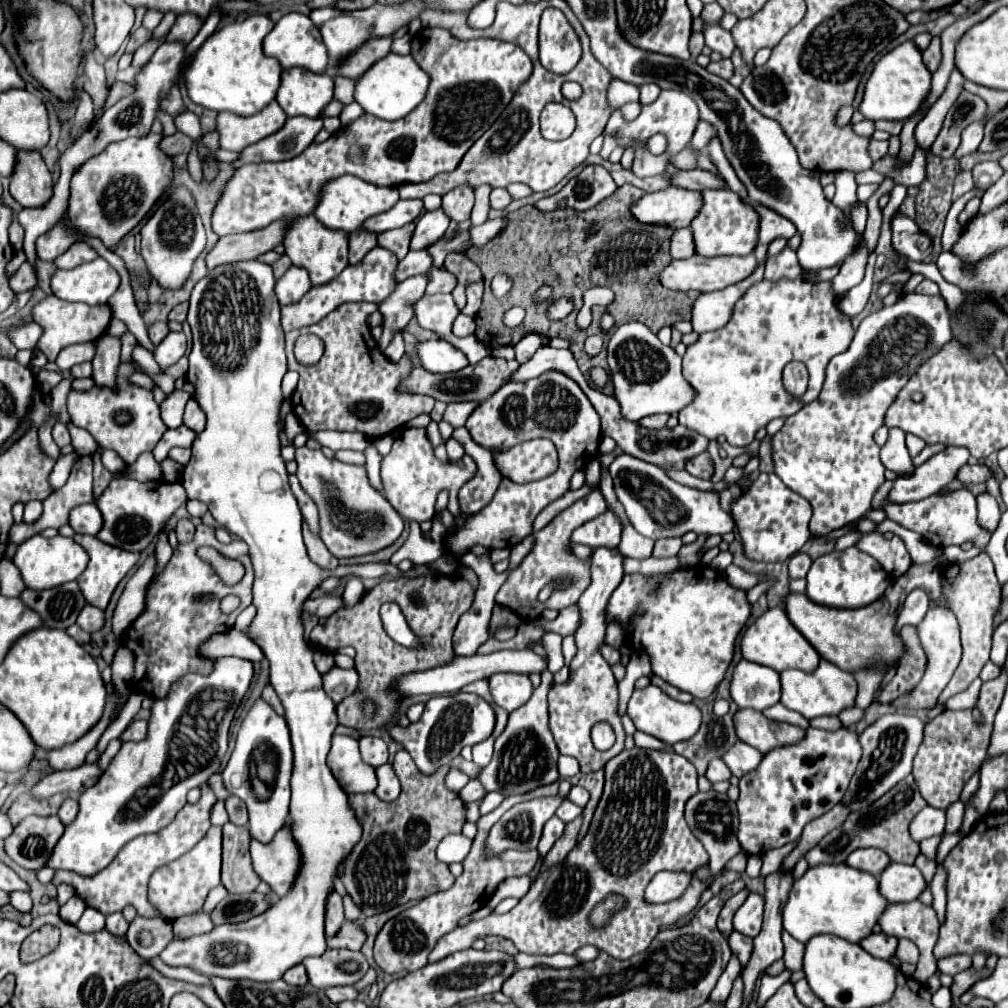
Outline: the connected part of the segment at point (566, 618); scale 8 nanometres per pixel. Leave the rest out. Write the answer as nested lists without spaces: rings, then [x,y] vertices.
[[[569,606],[565,610],[559,612],[559,616],[555,620],[543,620],[543,618],[537,618],[535,624],[543,626],[545,630],[551,630],[551,632],[557,632],[561,636],[569,636],[575,632],[577,624],[579,624],[579,608],[577,606]]]

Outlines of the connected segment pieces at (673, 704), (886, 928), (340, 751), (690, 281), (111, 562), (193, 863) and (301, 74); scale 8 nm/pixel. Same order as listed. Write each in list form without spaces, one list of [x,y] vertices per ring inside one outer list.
[[[653,684],[643,688],[643,690],[633,692],[633,696],[629,700],[629,706],[627,706],[627,714],[631,716],[637,730],[643,730],[643,732],[651,734],[651,736],[663,740],[665,744],[677,744],[677,742],[689,740],[693,734],[697,734],[697,730],[701,726],[701,718],[703,718],[701,710],[693,702],[689,702],[689,704],[677,702]]]
[[[917,902],[907,904],[889,904],[883,916],[879,918],[879,928],[885,934],[897,938],[909,938],[917,944],[921,958],[916,966],[913,978],[921,984],[937,970],[937,960],[933,956],[933,946],[939,936],[939,920],[931,906]]]
[[[333,736],[331,750],[327,754],[327,766],[345,792],[373,792],[377,786],[375,768],[365,764],[359,754],[357,740],[351,736]]]
[[[699,254],[687,258],[687,260],[673,260],[661,274],[661,284],[665,288],[673,290],[697,290],[697,292],[713,292],[721,290],[725,286],[737,284],[739,280],[751,276],[755,272],[757,260],[753,254],[749,256],[715,256],[715,258],[703,258]]]
[[[75,534],[73,540],[79,542],[79,544],[89,552],[89,558],[91,558],[89,564],[87,564],[87,568],[85,568],[85,572],[77,578],[79,588],[81,588],[81,592],[83,592],[83,596],[85,596],[85,600],[87,600],[87,604],[93,604],[93,606],[105,610],[107,604],[109,604],[109,600],[111,600],[111,596],[113,596],[113,592],[115,592],[115,588],[117,588],[117,584],[119,584],[119,582],[125,578],[125,574],[139,562],[141,552],[119,550],[119,548],[115,548],[115,546],[111,546],[111,544],[101,542],[97,536],[87,536],[87,534]]]
[[[209,828],[205,838],[179,860],[159,868],[149,882],[149,902],[161,918],[175,920],[185,914],[195,914],[203,908],[207,894],[221,884],[221,828]]]
[[[303,68],[285,70],[275,100],[287,116],[319,118],[333,100],[333,78]]]

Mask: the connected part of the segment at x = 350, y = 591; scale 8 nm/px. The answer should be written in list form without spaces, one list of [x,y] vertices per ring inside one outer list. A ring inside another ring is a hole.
[[[351,578],[351,580],[347,580],[347,584],[345,584],[345,594],[343,594],[345,608],[355,606],[355,602],[359,602],[359,598],[363,598],[363,594],[365,594],[365,586],[363,586],[363,580],[361,580],[361,578]]]

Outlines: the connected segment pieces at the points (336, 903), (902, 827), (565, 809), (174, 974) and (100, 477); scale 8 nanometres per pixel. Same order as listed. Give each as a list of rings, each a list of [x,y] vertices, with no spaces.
[[[333,890],[327,896],[327,918],[325,918],[325,934],[327,936],[335,936],[337,930],[341,928],[341,924],[345,922],[343,916],[343,904],[341,904],[341,896]]]
[[[907,776],[903,782],[893,786],[889,794],[879,798],[873,806],[861,812],[853,812],[847,816],[843,826],[835,828],[829,832],[813,850],[807,852],[807,862],[809,866],[819,866],[819,864],[843,864],[847,856],[857,850],[857,848],[879,848],[889,854],[893,862],[901,864],[913,864],[917,854],[919,854],[919,844],[911,838],[909,834],[909,824],[915,818],[915,814],[927,806],[927,802],[921,798],[913,776]]]
[[[563,800],[563,804],[557,808],[557,816],[559,816],[565,824],[569,824],[569,822],[573,822],[575,818],[581,816],[581,808],[575,806],[575,804],[569,802],[569,800]]]
[[[157,956],[157,958],[151,958],[151,964],[153,964],[161,974],[165,974],[167,978],[191,982],[191,984],[197,984],[197,986],[209,986],[209,984],[211,984],[211,980],[209,980],[207,976],[195,974],[191,968],[173,968],[173,966],[167,966],[159,956]]]
[[[101,448],[93,454],[93,462],[95,462],[95,486],[93,486],[93,492],[95,492],[95,498],[97,498],[97,496],[105,490],[105,486],[113,480],[113,474],[103,468],[103,464],[101,464],[101,460],[99,460],[99,452],[101,452]]]

